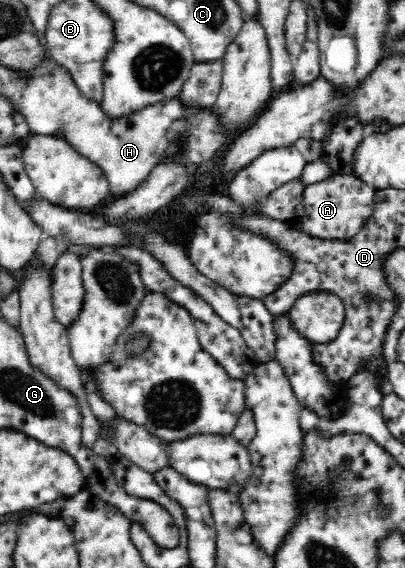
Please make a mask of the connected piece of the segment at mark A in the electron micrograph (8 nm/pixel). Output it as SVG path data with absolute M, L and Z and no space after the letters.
M332 174L326 179L307 185L303 200L295 207L292 218L284 221L287 229L320 240L346 241L354 238L373 215L374 190L355 175Z

